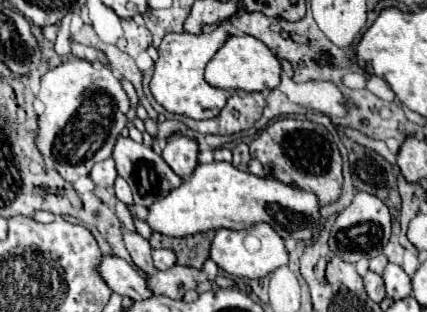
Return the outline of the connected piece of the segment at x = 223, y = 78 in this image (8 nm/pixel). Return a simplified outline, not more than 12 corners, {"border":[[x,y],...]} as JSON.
{"border":[[228,36],[206,82],[262,92],[280,84],[280,62],[258,38]]}

